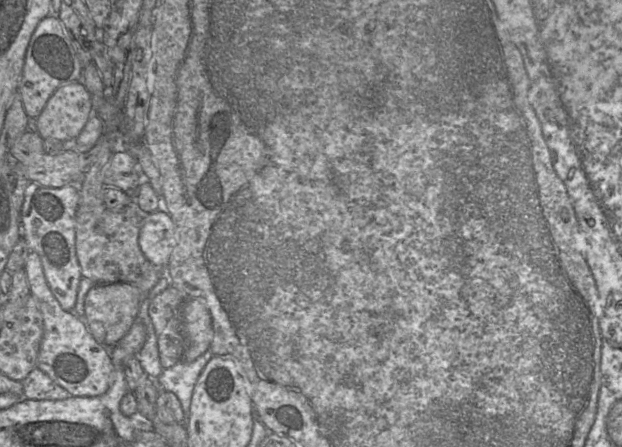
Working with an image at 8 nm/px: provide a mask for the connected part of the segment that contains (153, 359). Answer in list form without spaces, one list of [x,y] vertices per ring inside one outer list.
[[[145,296],[139,307],[138,319],[145,325],[147,339],[137,358],[146,374],[153,379],[158,379],[164,368],[160,361],[155,329],[148,314],[150,301],[151,299]]]

